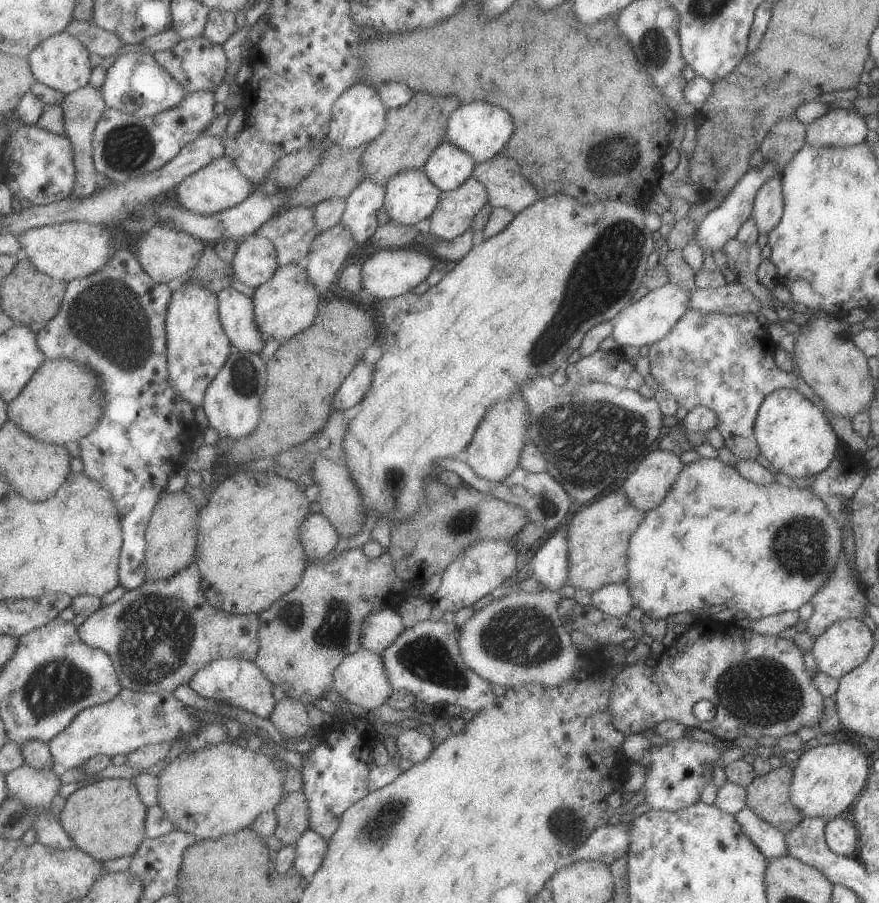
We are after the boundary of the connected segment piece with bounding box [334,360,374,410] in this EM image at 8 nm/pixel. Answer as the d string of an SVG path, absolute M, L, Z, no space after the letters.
M362 360L362 366L358 366L358 370L354 374L350 374L348 382L342 385L334 407L337 410L350 410L352 406L363 402L366 392L372 388L374 382L374 366Z

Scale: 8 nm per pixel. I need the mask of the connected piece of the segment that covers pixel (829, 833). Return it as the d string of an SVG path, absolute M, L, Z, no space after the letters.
M830 819L825 828L825 840L832 852L844 856L854 856L858 848L859 832L848 820Z

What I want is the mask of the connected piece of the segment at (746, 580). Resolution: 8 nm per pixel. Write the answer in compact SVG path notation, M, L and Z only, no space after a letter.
M719 457L715 459L701 459L684 465L684 470L678 474L678 480L674 482L672 490L664 498L664 502L658 508L649 510L646 513L645 521L638 526L638 530L630 537L629 548L629 577L626 578L626 586L629 587L630 594L633 597L633 604L641 608L646 616L652 616L656 619L666 619L668 616L674 616L680 612L694 612L704 606L727 606L736 610L742 610L748 614L752 620L760 620L772 614L780 614L786 611L798 611L798 608L811 600L812 596L826 584L830 574L836 568L836 560L842 552L842 529L836 518L828 512L826 504L810 492L804 485L789 488L779 483L758 486L754 482L746 480L736 467L724 464Z

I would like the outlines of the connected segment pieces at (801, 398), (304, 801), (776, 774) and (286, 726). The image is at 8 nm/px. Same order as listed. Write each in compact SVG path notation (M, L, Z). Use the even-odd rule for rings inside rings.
M780 388L764 398L755 418L754 434L760 453L777 472L783 472L803 483L826 470L836 456L840 439L816 402L798 390Z
M304 791L287 792L286 798L278 804L276 812L279 816L277 838L283 846L298 844L300 839L310 830L310 798Z
M783 763L781 767L770 770L764 776L758 775L747 786L747 806L784 834L791 832L803 819L803 814L794 808L790 798L792 778L792 768L788 763ZM764 782L766 792L770 794L770 802L758 802L758 790L764 788Z
M289 695L278 700L270 719L286 738L304 738L308 730L313 728L307 704Z

